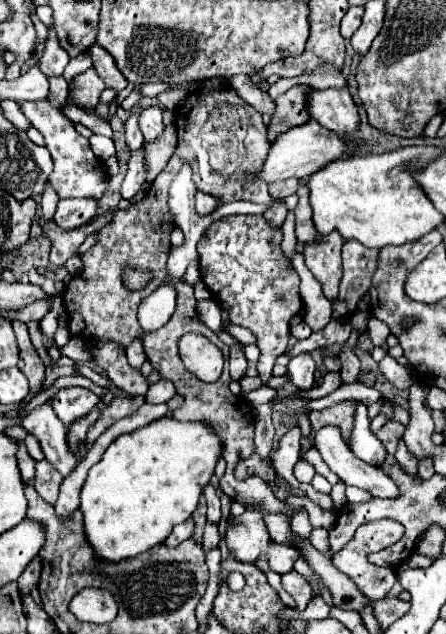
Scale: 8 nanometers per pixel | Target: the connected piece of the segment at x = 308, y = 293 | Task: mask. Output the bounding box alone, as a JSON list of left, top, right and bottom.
[291,252,331,330]

